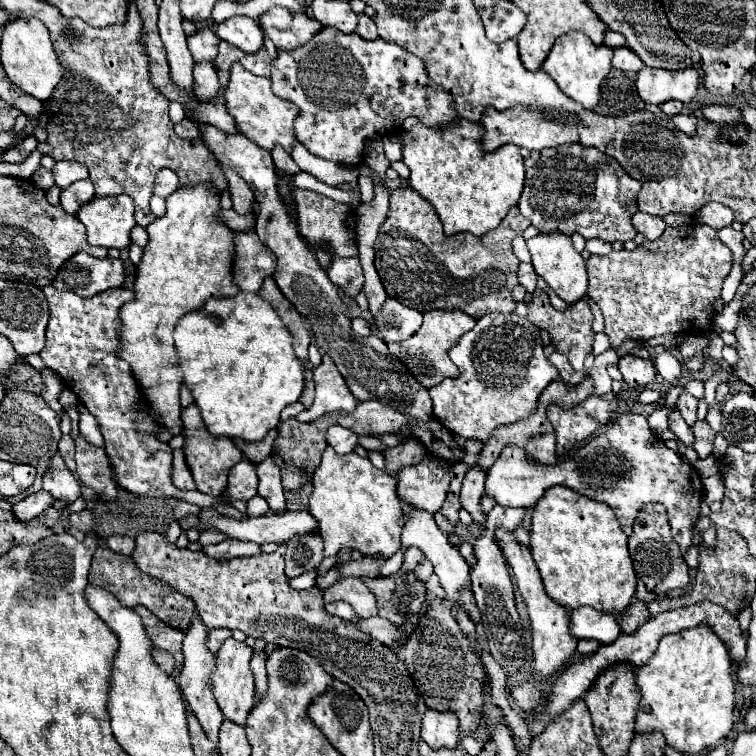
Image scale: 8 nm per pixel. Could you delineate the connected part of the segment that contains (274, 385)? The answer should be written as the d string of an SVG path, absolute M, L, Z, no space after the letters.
M238 292L234 298L210 298L202 310L182 316L172 336L182 384L190 388L212 436L258 442L278 426L282 408L298 402L302 394L304 374L292 350L292 334L258 294Z

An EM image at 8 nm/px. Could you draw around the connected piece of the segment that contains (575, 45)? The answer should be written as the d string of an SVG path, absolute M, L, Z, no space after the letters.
M566 32L562 34L548 58L542 64L542 70L546 74L552 76L552 80L558 84L558 88L572 100L580 102L584 108L594 108L600 100L600 84L606 78L606 74L610 72L610 60L612 60L612 52L614 48L608 46L594 46L588 36L584 36L584 32Z

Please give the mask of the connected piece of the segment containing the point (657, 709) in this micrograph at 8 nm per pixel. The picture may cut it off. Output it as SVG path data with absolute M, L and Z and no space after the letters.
M706 624L664 636L648 664L636 670L636 686L642 694L636 734L662 732L666 744L674 750L698 754L732 732L736 704L732 660L724 642Z

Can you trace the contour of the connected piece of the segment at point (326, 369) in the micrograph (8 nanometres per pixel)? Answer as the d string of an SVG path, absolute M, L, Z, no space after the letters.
M322 354L322 364L314 368L312 374L316 384L316 396L314 396L314 404L296 416L300 422L314 422L320 416L334 410L352 412L352 408L356 408L358 402L348 392L348 386L330 356Z

